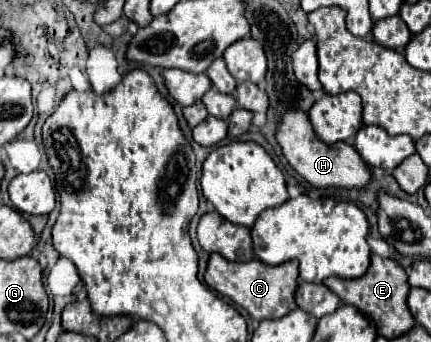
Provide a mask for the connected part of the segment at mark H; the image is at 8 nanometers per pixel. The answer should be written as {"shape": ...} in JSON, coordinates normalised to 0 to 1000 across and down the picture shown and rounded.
{"shape":[[[673,322],[650,339],[650,363],[640,374],[640,415],[654,433],[659,462],[668,480],[724,544],[733,550],[835,550],[854,538],[858,503],[845,468],[831,456],[831,444],[803,421],[752,421],[738,398],[729,398],[729,374],[719,363],[719,345],[710,327]]]}

